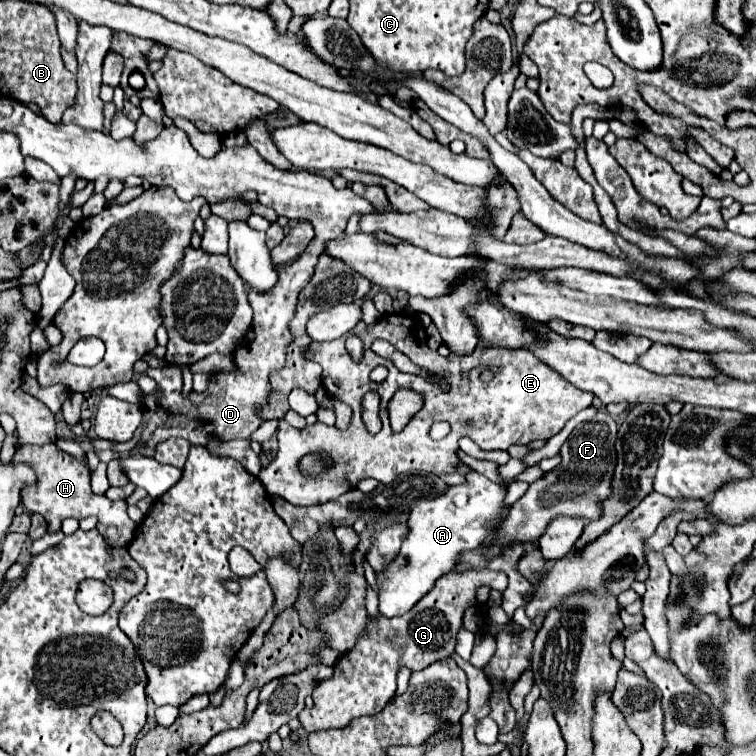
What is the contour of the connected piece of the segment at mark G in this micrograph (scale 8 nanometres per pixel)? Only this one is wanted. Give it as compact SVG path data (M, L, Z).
M469 570L469 572L451 572L447 578L441 578L435 584L431 594L425 594L415 608L403 616L385 618L375 616L367 618L367 628L357 638L355 646L345 652L333 666L333 676L317 682L313 688L313 708L303 708L299 720L307 732L343 728L353 718L375 716L387 706L397 690L397 672L401 666L411 672L423 670L429 664L449 658L455 646L455 636L463 620L467 606L477 604L475 590L481 584L489 584L493 590L503 592L507 588L507 574L489 572L489 570Z

